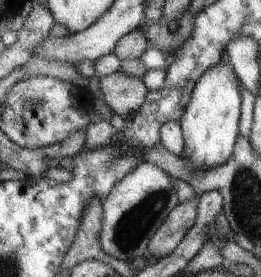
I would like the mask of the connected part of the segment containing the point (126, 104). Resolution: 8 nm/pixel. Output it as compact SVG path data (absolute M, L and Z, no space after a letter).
M121 71L100 78L98 89L113 113L117 113L124 120L140 111L149 92L141 78Z

